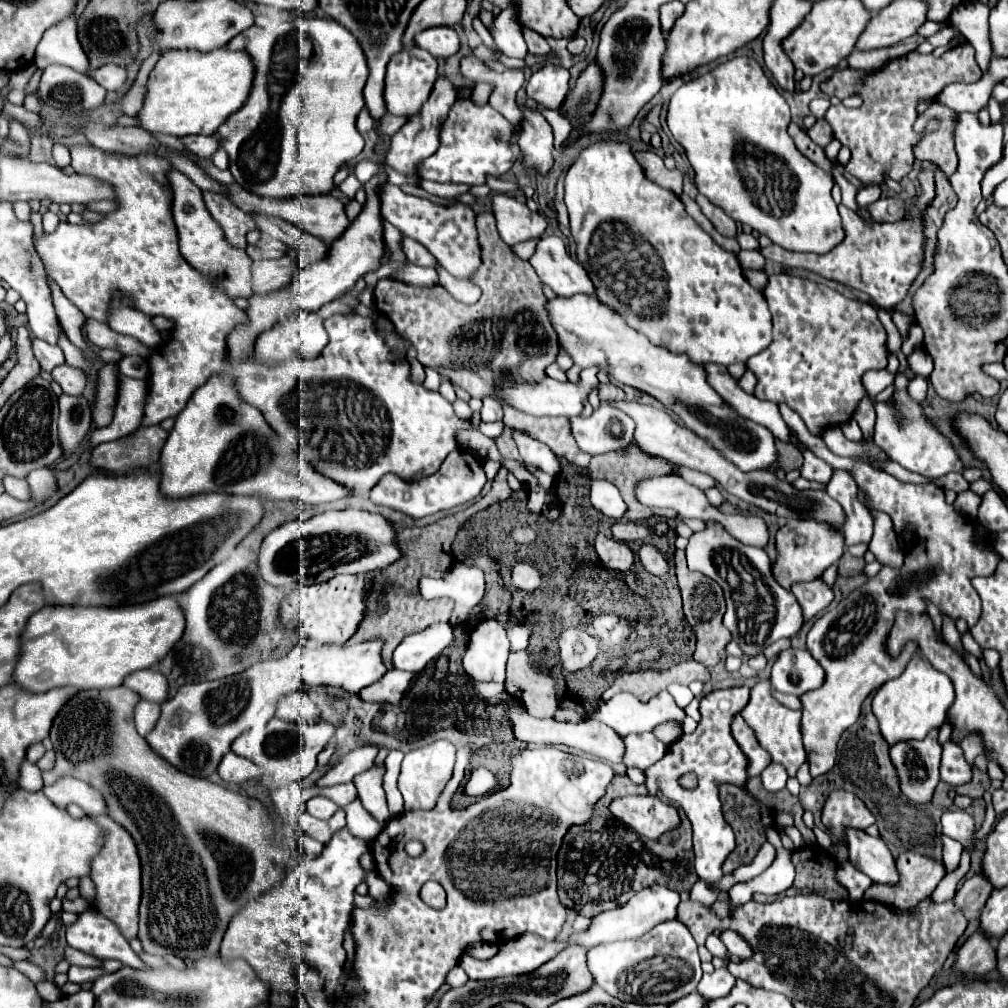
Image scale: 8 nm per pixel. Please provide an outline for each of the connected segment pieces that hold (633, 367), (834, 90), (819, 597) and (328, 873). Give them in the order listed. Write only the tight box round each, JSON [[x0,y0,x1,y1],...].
[[546,293,778,471],[822,43,982,185],[792,579,834,619],[220,827,390,1001]]

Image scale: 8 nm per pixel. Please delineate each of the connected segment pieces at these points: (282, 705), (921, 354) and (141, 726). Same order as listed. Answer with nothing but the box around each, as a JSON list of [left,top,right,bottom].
[[276,689,322,723],[908,349,932,377],[134,701,160,737]]

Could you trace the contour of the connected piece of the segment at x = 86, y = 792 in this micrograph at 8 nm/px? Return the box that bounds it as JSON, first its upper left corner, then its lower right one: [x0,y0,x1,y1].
[42,777,106,817]

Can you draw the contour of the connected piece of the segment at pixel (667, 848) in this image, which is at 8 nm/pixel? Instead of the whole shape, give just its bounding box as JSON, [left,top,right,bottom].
[558,775,698,913]

